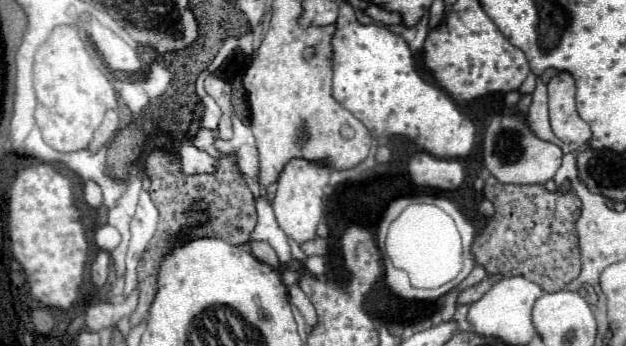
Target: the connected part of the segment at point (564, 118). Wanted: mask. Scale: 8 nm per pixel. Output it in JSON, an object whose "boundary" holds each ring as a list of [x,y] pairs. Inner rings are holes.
{"boundary":[[[559,73],[549,81],[549,117],[555,137],[563,143],[589,143],[591,129],[575,109],[575,81],[569,73]]]}

